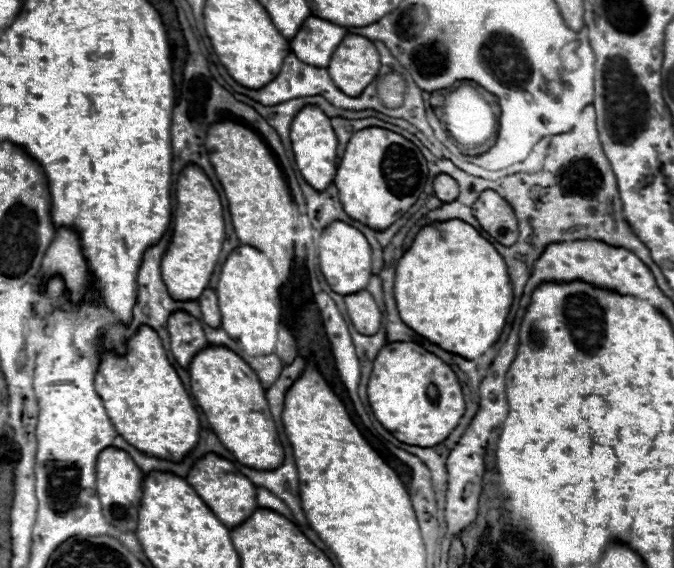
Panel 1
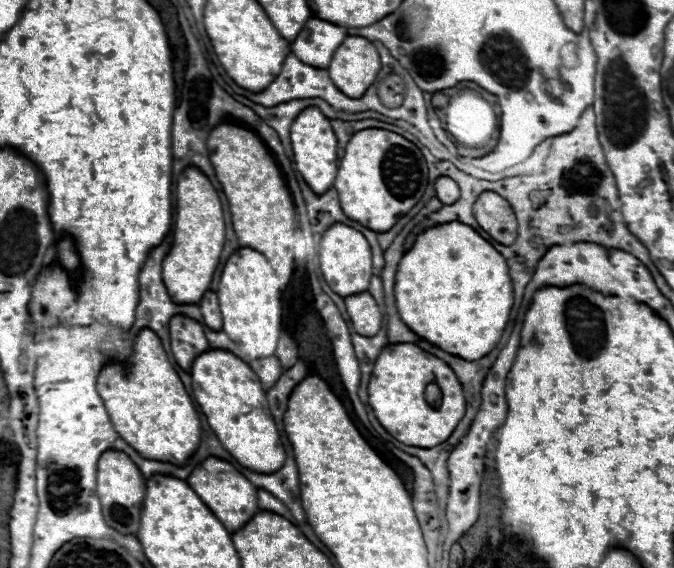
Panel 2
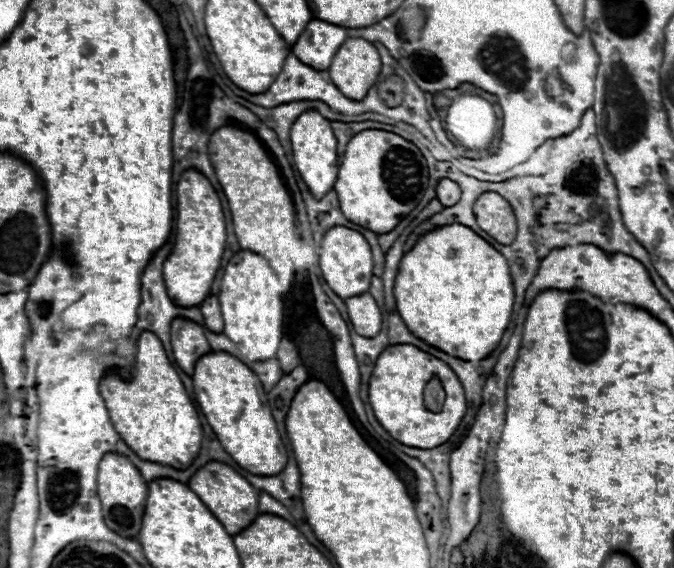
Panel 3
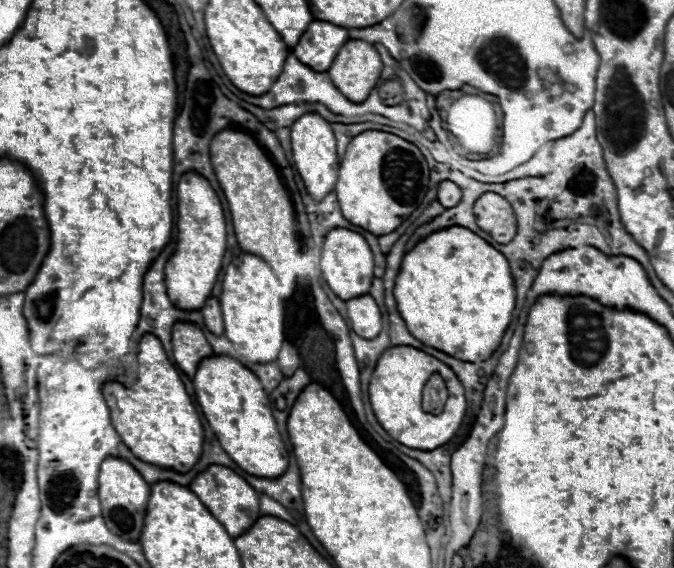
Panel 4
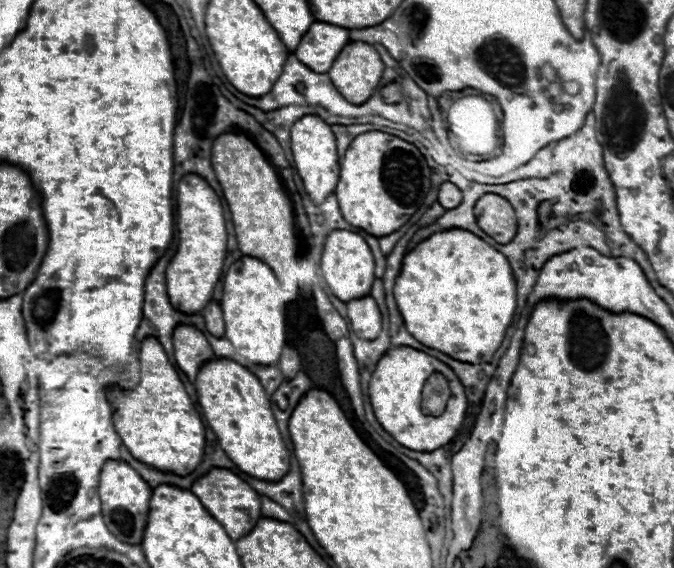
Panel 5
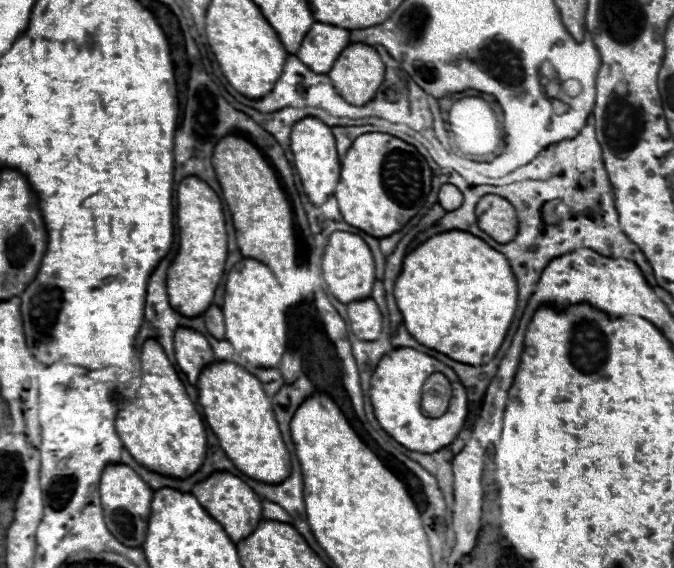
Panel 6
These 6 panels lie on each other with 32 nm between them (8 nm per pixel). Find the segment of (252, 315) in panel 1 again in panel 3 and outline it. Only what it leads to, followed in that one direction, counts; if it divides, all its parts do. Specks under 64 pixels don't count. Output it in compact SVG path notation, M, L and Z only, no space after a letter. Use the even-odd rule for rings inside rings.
M240 250L226 266L220 286L220 310L224 318L224 334L242 346L250 362L276 358L282 340L284 306L280 298L280 284L270 264L250 250Z

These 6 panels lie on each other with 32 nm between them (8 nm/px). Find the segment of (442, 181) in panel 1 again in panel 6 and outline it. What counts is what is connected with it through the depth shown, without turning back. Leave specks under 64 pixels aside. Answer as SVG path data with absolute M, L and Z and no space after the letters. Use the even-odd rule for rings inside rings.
M444 184L444 186L440 188L438 202L440 202L440 206L442 206L446 212L452 212L452 210L460 208L460 204L462 204L462 192L460 192L456 186L452 186L452 184Z

